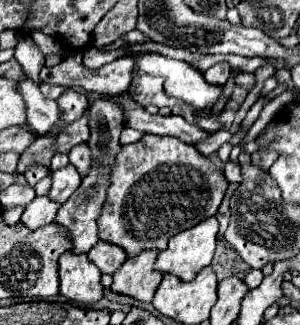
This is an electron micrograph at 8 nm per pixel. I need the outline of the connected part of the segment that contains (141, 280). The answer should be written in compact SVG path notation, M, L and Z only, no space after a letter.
M143 251L137 257L127 259L113 275L111 291L117 295L129 295L137 301L151 303L163 275L153 269L157 251Z

